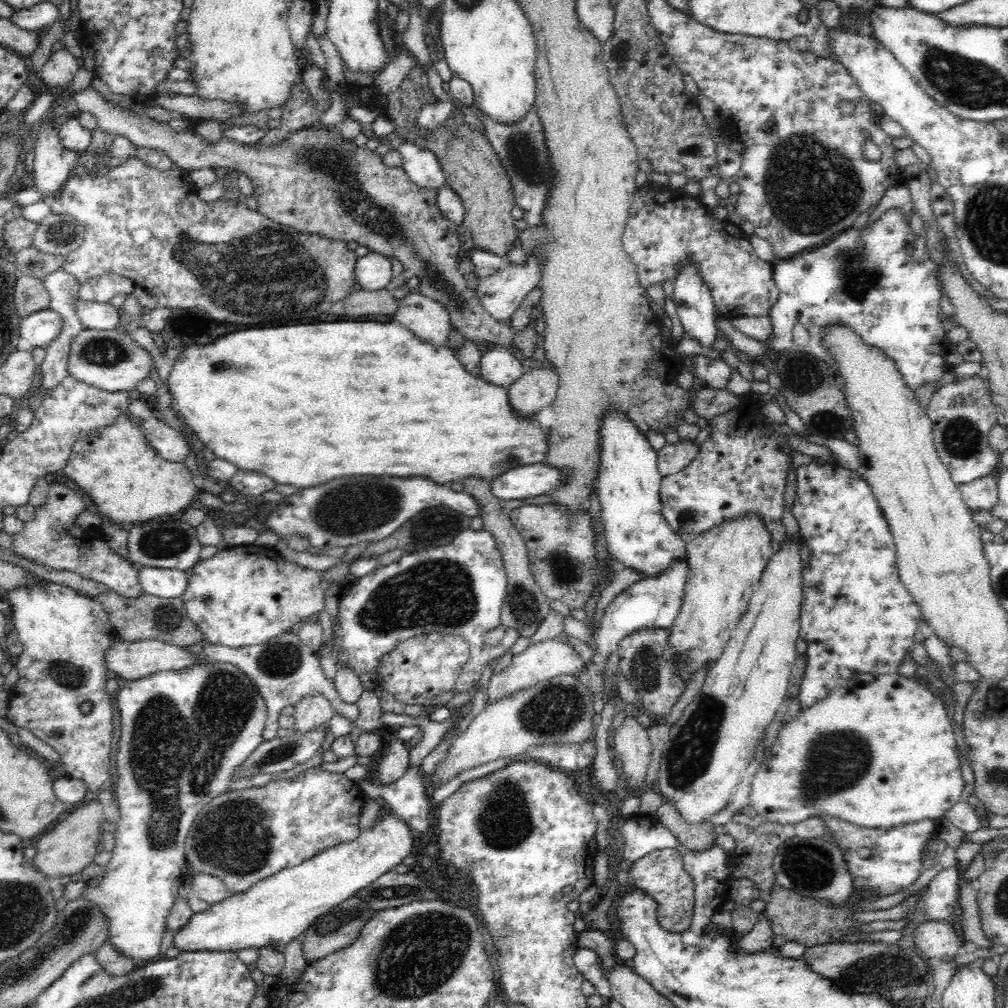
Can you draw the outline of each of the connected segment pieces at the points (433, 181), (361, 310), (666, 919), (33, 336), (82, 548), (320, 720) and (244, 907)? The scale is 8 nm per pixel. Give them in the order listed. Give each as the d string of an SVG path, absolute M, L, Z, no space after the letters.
M402 143L397 151L402 155L403 169L419 188L438 191L445 184L445 176L436 155L413 143Z
M355 288L344 300L346 316L354 316L354 320L366 320L368 316L388 316L398 308L398 299L387 289L369 291Z
M667 848L642 856L628 870L631 886L642 890L647 896L656 900L658 905L657 921L662 929L670 933L686 931L691 926L694 905L694 881L683 868L680 851Z
M51 308L39 310L21 319L20 338L28 340L33 348L46 348L62 330L61 316Z
M51 480L45 503L36 508L36 516L24 524L20 534L12 535L9 551L30 562L36 562L54 570L74 572L82 578L104 584L120 596L138 598L144 593L144 589L140 585L138 569L134 567L134 563L110 549L108 543L99 537L101 532L98 529L84 530L76 524L78 516L87 510L88 506L80 494L72 488Z
M322 693L302 697L294 706L293 729L300 733L328 723L335 714L330 701Z
M383 807L374 826L360 829L356 839L326 848L294 868L260 880L246 892L233 894L204 912L192 914L172 945L184 952L238 951L255 946L283 949L321 914L329 912L392 871L414 850L410 827L392 809Z

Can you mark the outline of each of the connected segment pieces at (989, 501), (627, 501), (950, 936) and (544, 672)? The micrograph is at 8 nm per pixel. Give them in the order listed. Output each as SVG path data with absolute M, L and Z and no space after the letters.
M996 474L978 478L970 484L958 485L962 500L973 512L990 511L998 502L998 487Z
M606 412L598 432L600 441L600 467L595 488L602 506L602 524L607 552L624 567L636 569L642 577L657 575L668 568L674 559L686 559L687 539L670 529L661 513L660 485L662 476L658 472L657 452L650 446L648 438L622 413Z
M950 920L924 921L913 933L913 941L925 958L952 961L961 944Z
M554 637L553 639L530 643L523 652L513 655L512 664L508 668L497 673L493 672L487 688L488 699L486 704L497 701L517 690L527 689L537 682L548 680L553 676L576 675L578 672L582 672L584 668L585 662L568 641Z

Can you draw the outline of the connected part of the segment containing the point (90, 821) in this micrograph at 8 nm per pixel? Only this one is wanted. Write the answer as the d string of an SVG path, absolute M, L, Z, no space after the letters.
M98 800L88 801L84 806L70 813L63 821L59 821L47 832L34 840L36 855L31 860L32 865L49 880L59 879L62 876L80 875L84 868L93 863L98 854L100 829L105 821L103 805Z

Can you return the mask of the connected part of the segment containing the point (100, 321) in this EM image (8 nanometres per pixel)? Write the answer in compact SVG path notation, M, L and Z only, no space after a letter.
M79 299L76 313L83 328L92 330L114 330L120 324L119 309L110 303L98 303Z

